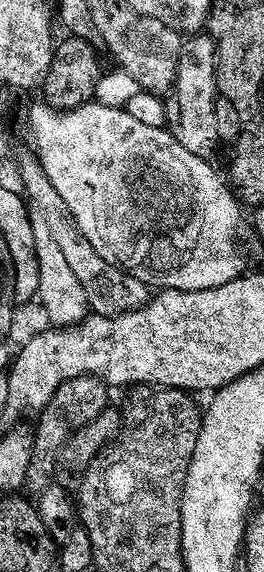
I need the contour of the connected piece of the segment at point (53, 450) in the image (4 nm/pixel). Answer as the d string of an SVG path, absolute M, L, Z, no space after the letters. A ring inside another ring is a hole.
M77 376L64 382L52 394L46 407L37 413L38 426L33 427L34 445L32 446L32 462L28 466L25 487L31 488L34 494L51 487L58 470L58 455L74 432L85 424L92 422L97 415L108 407L106 400L107 385L96 376Z

